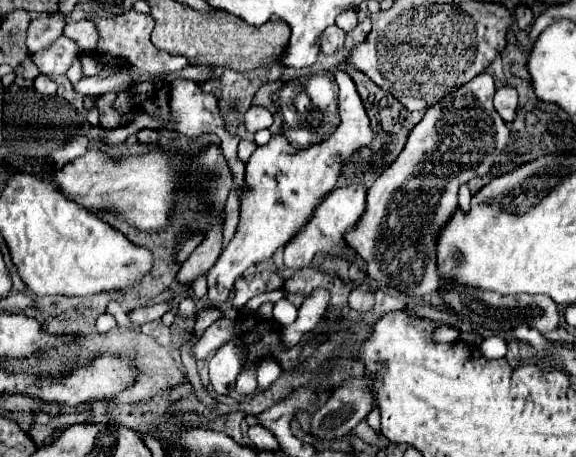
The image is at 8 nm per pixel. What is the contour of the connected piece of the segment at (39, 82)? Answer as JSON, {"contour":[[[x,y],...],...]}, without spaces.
{"contour":[[[38,75],[34,79],[34,89],[40,93],[40,95],[54,95],[56,93],[56,83],[46,77],[46,75]]]}

